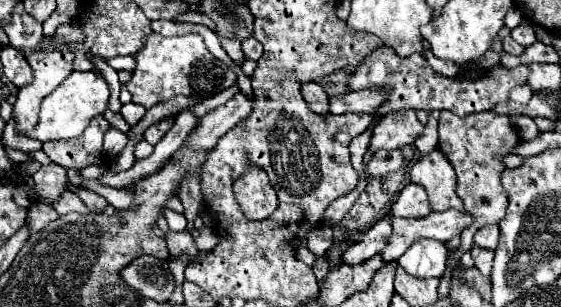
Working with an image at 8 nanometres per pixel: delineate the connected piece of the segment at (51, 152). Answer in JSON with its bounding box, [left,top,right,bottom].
[43,117,111,169]

